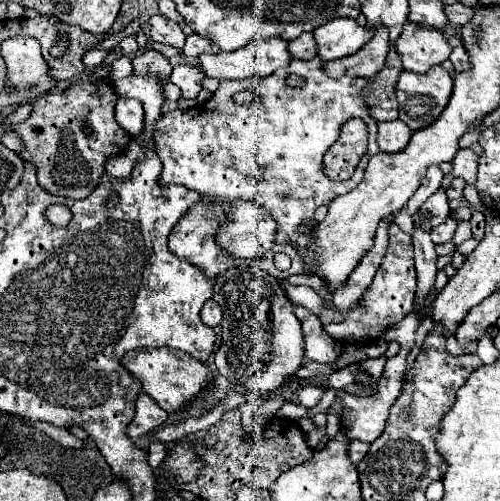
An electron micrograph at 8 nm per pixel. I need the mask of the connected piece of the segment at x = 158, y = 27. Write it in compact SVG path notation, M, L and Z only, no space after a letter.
M152 16L150 22L148 22L148 36L154 40L154 42L162 42L162 44L168 44L172 48L176 48L178 52L182 52L184 48L184 32L182 28L174 22L174 20L168 20L164 16Z

